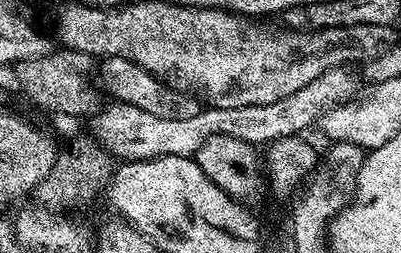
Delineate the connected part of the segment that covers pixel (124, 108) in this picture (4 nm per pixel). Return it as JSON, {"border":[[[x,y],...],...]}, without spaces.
{"border":[[[336,69],[325,71],[322,76],[309,82],[295,94],[289,94],[273,103],[243,107],[207,106],[196,117],[184,120],[159,118],[136,105],[121,101],[109,102],[101,113],[98,111],[92,117],[94,120],[91,135],[110,156],[125,162],[153,160],[161,156],[192,157],[213,134],[227,134],[241,138],[251,145],[261,146],[261,143],[269,144],[283,137],[298,135],[312,121],[314,123],[330,102],[339,98],[336,89],[338,75],[340,73]]]}

